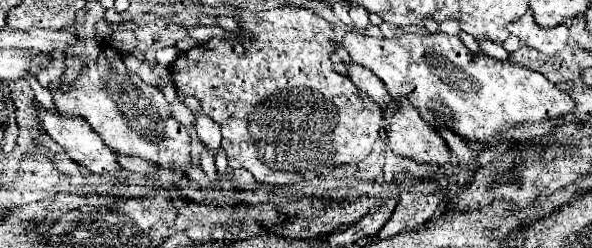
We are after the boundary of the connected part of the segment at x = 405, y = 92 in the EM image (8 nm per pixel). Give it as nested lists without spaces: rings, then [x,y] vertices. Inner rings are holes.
[[[345,32],[343,36],[343,48],[349,52],[351,60],[369,68],[377,78],[385,82],[385,88],[389,90],[395,100],[409,100],[421,116],[433,124],[433,128],[443,126],[463,138],[469,140],[485,140],[495,132],[503,132],[507,128],[513,128],[515,124],[529,124],[539,122],[547,118],[565,116],[573,110],[573,100],[561,92],[553,82],[549,82],[539,72],[513,64],[511,60],[495,60],[483,52],[473,54],[459,36],[447,36],[443,32],[437,34],[403,34],[401,38],[371,38],[365,32]]]

